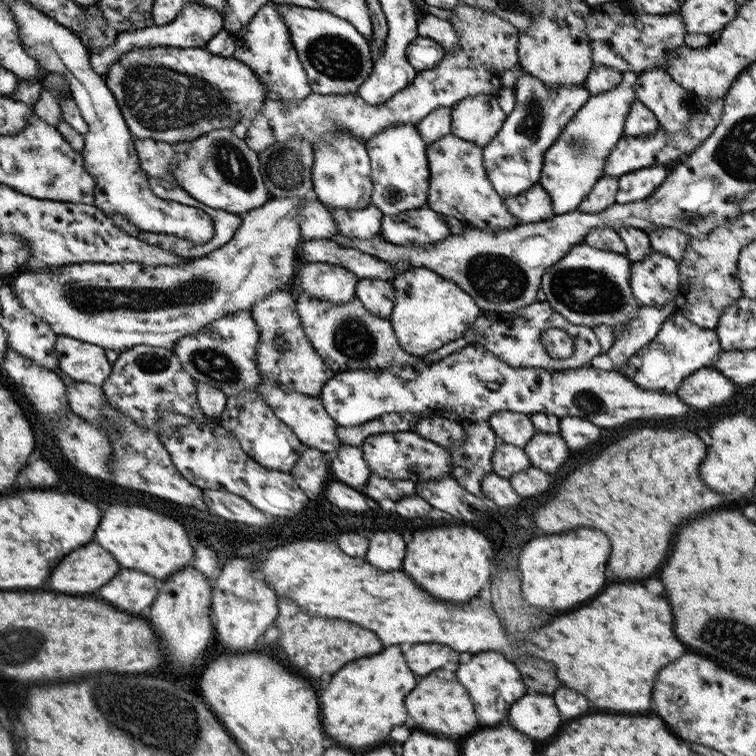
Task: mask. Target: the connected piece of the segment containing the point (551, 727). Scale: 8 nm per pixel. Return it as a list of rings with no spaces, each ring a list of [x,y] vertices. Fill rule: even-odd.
[[[531,692],[511,704],[505,720],[509,720],[515,730],[535,740],[553,736],[557,732],[557,724],[561,724],[552,695]]]

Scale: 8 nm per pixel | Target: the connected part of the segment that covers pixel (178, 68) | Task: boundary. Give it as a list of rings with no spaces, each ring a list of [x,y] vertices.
[[[131,48],[109,66],[104,83],[135,140],[153,139],[171,145],[193,140],[210,130],[231,129],[239,121],[251,122],[257,118],[262,102],[269,99],[266,88],[249,67],[233,58],[215,56],[205,48]]]

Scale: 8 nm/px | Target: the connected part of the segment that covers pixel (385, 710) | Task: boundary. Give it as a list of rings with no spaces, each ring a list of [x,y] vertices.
[[[389,646],[375,656],[359,657],[353,662],[347,662],[343,668],[339,668],[331,676],[325,692],[319,694],[319,710],[321,710],[323,732],[329,738],[333,738],[341,748],[351,748],[351,750],[353,748],[363,748],[361,752],[365,752],[367,751],[365,748],[373,748],[373,746],[381,744],[387,738],[387,734],[393,726],[399,726],[399,724],[405,722],[407,712],[405,712],[405,706],[403,706],[403,700],[413,686],[415,686],[415,676],[405,666],[403,656],[401,656],[397,646]]]

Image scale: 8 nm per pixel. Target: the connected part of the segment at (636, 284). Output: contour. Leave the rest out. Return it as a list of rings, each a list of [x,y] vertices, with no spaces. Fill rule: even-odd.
[[[649,251],[641,260],[630,261],[629,269],[629,288],[634,299],[641,305],[645,306],[665,306],[669,301],[674,302],[678,289],[678,263],[672,258],[667,258],[667,255],[659,254],[655,251]]]

